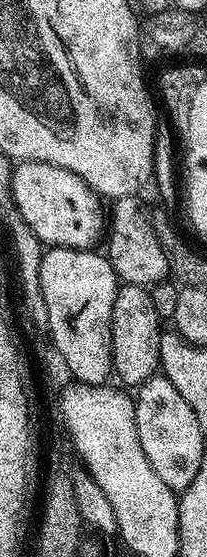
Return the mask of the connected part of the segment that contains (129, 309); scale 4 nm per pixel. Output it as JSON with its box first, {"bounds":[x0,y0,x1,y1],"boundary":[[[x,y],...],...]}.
{"bounds":[112,285,160,388],"boundary":[[[121,285],[114,296],[112,313],[112,373],[125,387],[139,388],[160,370],[160,310],[146,286]]]}

